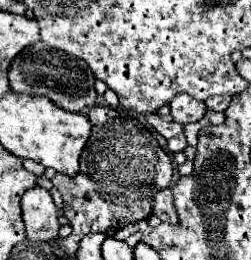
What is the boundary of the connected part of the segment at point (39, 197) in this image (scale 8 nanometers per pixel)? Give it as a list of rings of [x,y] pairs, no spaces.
[[[32,187],[22,197],[22,219],[26,225],[26,239],[52,241],[58,237],[58,213],[52,195],[42,187]]]

